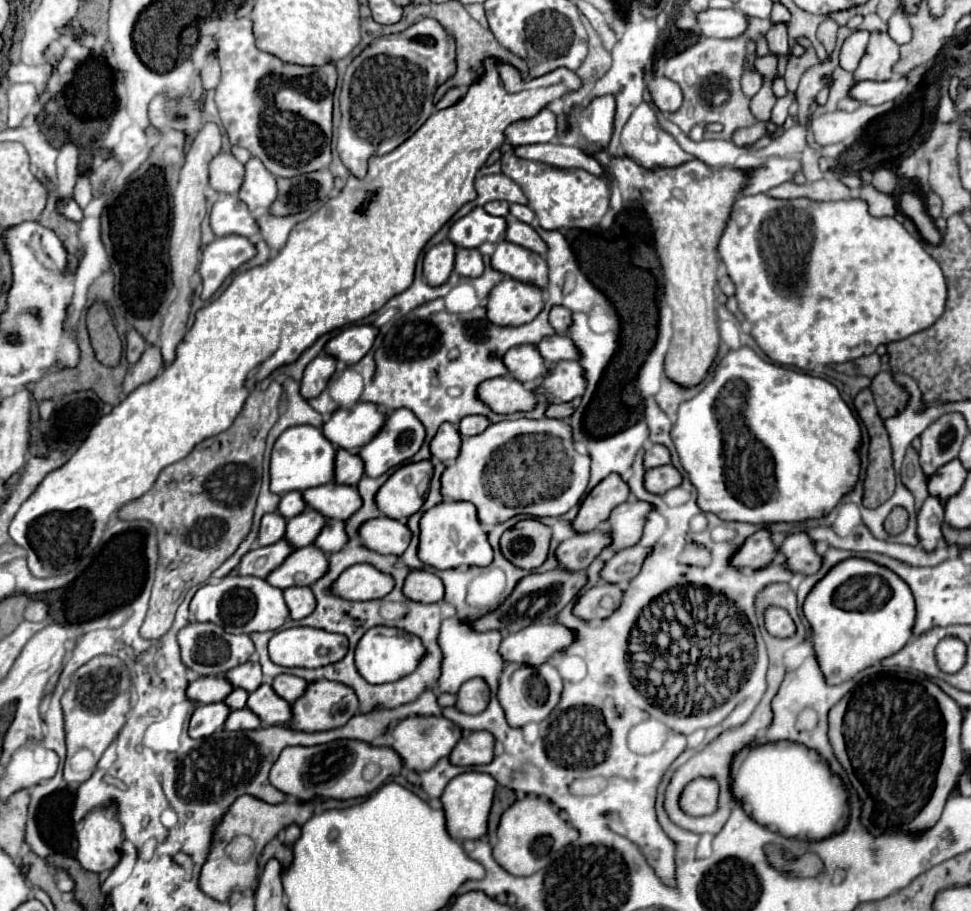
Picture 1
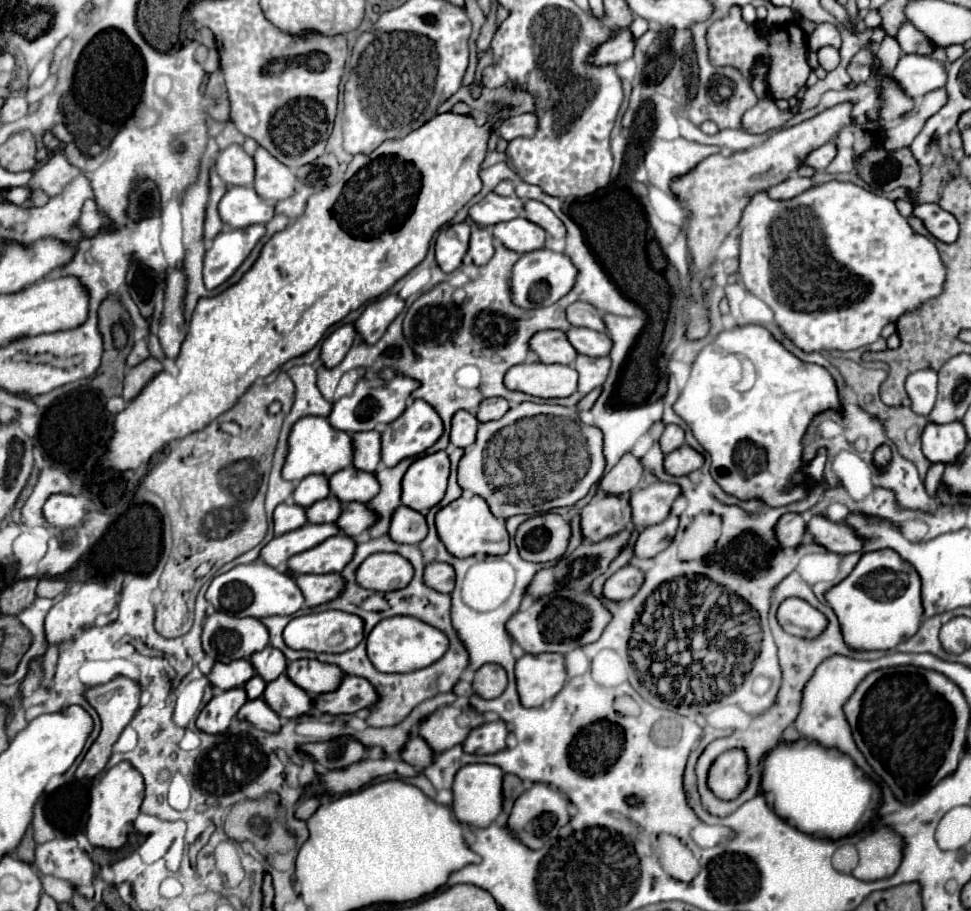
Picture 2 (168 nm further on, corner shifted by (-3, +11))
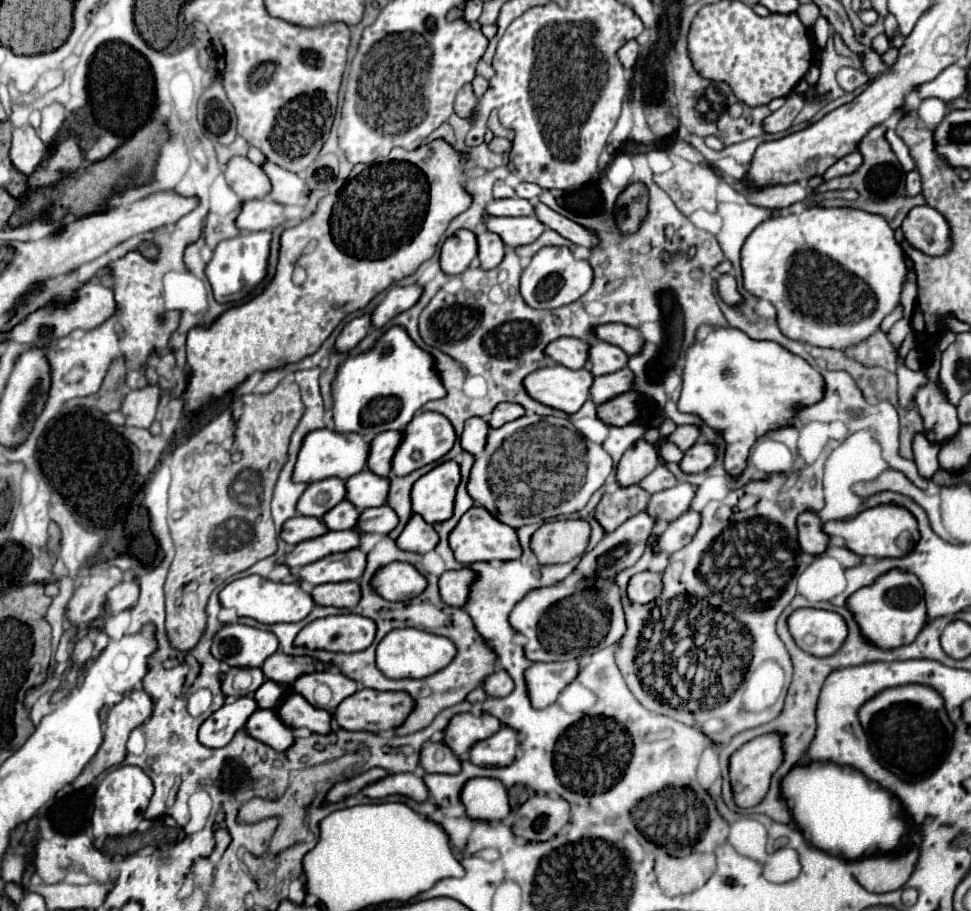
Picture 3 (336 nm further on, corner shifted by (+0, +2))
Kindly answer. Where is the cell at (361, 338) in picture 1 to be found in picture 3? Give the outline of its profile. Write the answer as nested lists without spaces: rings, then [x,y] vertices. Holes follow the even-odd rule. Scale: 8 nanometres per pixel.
[[[417,283],[407,285],[407,287],[399,287],[399,285],[391,287],[387,297],[373,311],[373,327],[383,327],[395,315],[411,309],[419,301],[421,295],[423,295],[423,287]]]

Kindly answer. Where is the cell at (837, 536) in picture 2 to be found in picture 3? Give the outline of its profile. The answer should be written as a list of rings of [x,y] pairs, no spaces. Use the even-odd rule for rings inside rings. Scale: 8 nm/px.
[[[887,503],[887,505],[877,505],[871,509],[861,511],[857,517],[851,519],[843,519],[843,521],[827,521],[823,525],[823,531],[831,537],[839,535],[847,541],[847,549],[851,549],[853,553],[861,555],[861,557],[899,557],[899,549],[895,545],[895,539],[903,533],[909,531],[913,533],[913,537],[919,541],[919,529],[917,529],[917,519],[899,505]]]

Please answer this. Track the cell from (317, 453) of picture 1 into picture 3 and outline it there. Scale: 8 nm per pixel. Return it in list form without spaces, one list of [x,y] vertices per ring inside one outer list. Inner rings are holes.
[[[331,429],[311,431],[305,437],[303,447],[299,451],[299,459],[297,459],[293,477],[295,477],[295,481],[301,481],[301,483],[313,483],[313,481],[321,481],[327,477],[349,479],[367,465],[369,449],[371,449],[369,443],[359,433],[337,433]]]

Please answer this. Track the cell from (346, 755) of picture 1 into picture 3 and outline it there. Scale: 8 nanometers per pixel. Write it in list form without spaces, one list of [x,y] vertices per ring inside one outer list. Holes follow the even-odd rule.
[[[429,743],[421,749],[421,767],[427,773],[449,773],[461,771],[461,759],[445,743]]]

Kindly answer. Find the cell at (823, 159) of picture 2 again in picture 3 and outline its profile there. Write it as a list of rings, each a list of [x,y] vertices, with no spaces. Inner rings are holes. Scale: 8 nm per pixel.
[[[859,151],[849,153],[847,157],[839,159],[831,169],[827,169],[827,173],[823,175],[823,179],[825,179],[825,181],[829,181],[829,179],[841,177],[841,175],[851,175],[851,173],[855,173],[855,171],[861,167],[861,163],[863,163],[863,157],[861,157],[861,153],[859,153]]]

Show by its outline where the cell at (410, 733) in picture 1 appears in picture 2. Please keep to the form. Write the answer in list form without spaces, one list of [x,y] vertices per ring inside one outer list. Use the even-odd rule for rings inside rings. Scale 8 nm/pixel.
[[[442,706],[420,722],[418,734],[426,740],[426,744],[432,748],[432,752],[438,754],[456,744],[462,744],[464,738],[468,736],[468,732],[484,722],[480,712],[476,712],[474,708],[466,708],[466,726],[464,726],[462,712],[464,712],[462,708]]]

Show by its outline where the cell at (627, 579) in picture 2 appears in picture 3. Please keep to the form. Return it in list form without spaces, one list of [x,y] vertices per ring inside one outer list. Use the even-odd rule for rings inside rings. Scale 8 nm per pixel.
[[[643,571],[631,577],[627,593],[633,603],[651,603],[661,597],[661,589],[663,589],[661,573]]]

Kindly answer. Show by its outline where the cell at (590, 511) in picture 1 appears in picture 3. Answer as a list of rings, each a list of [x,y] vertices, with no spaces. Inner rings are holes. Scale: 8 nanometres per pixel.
[[[639,439],[633,447],[629,447],[623,459],[617,465],[617,481],[621,485],[635,485],[647,473],[651,473],[659,465],[659,451],[657,445]]]

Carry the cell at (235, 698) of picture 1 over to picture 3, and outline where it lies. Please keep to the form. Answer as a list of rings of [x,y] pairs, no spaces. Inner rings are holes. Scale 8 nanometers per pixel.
[[[265,681],[257,691],[255,691],[255,701],[259,703],[261,709],[277,709],[285,695],[289,693],[287,685],[279,685],[275,681]]]

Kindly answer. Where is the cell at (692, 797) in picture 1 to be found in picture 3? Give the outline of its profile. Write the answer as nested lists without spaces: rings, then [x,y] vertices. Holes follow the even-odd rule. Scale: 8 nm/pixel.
[[[763,733],[753,741],[745,743],[731,755],[731,787],[735,795],[735,803],[739,807],[755,807],[763,801],[769,791],[769,783],[773,773],[785,759],[783,751],[783,735],[781,733]]]

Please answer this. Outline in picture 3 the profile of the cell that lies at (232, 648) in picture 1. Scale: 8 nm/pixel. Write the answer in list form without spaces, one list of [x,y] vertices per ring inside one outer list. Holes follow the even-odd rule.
[[[231,623],[215,635],[211,653],[215,659],[231,667],[261,667],[263,661],[279,649],[279,641],[271,631]]]

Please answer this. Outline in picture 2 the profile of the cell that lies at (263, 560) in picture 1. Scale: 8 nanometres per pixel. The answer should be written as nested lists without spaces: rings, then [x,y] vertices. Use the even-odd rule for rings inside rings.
[[[304,524],[302,528],[296,528],[288,534],[274,536],[262,550],[260,550],[260,560],[268,566],[278,566],[280,562],[286,562],[290,556],[304,552],[326,538],[338,534],[340,530],[336,524]]]

